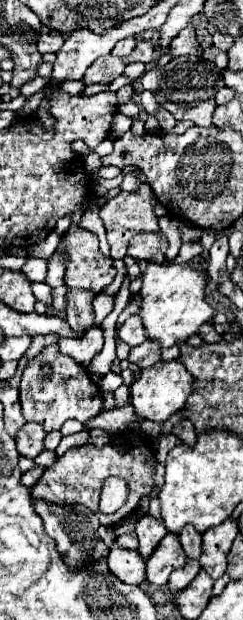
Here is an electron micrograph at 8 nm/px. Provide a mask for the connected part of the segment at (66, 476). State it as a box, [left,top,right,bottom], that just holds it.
[31,433,157,525]

